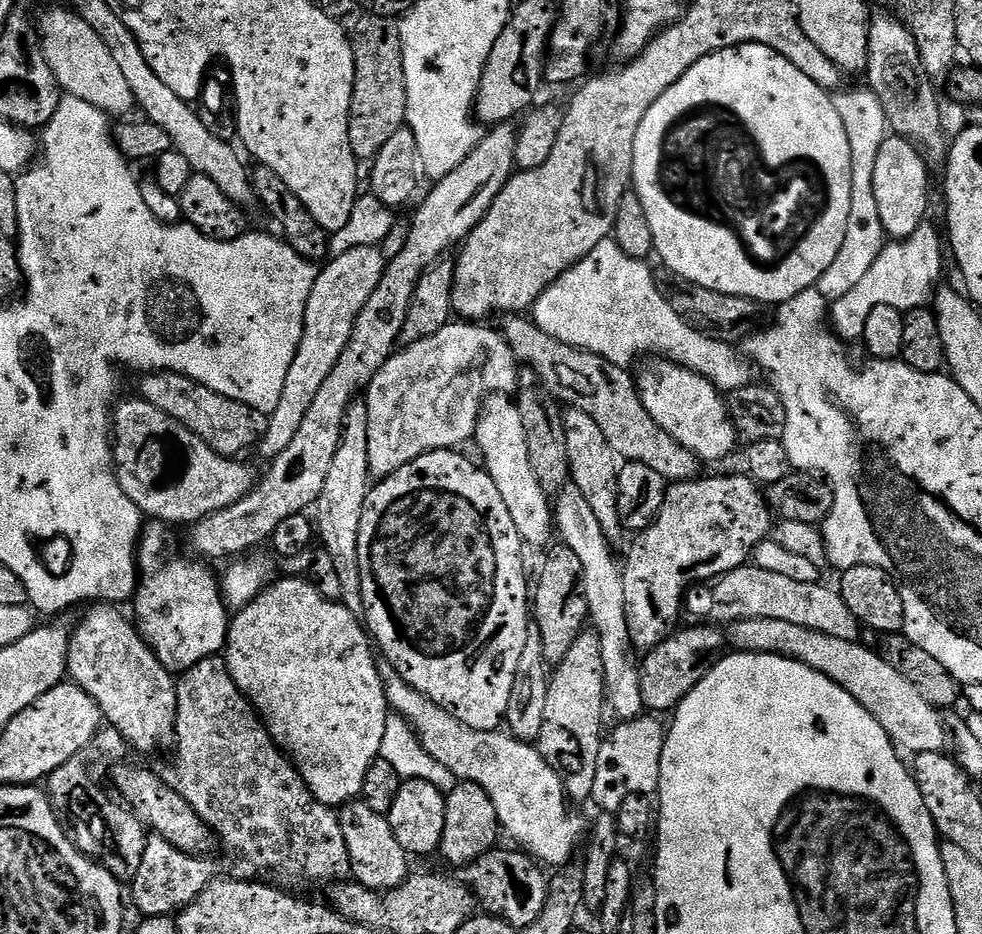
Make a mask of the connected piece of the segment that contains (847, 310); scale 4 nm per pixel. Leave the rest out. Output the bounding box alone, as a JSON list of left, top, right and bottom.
[830,220,944,342]

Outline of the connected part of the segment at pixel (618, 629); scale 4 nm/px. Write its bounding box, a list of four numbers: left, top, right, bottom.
[554,482,645,721]

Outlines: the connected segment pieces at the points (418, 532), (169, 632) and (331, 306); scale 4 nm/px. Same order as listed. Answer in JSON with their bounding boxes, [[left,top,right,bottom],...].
[[358,450,530,732],[134,522,230,674],[258,246,385,461]]

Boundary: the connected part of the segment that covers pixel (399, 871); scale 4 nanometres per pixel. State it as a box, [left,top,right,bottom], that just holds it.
[338,798,410,892]

